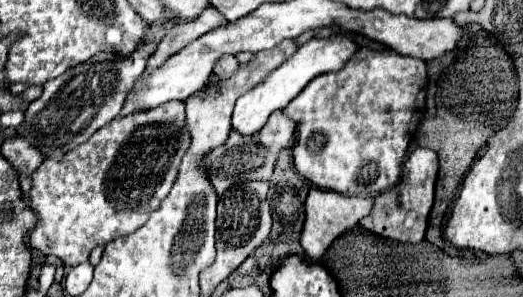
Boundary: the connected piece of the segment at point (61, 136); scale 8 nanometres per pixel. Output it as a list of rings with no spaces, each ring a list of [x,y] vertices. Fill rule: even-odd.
[[[144,41],[128,57],[104,51],[94,55],[88,63],[80,63],[64,71],[60,77],[46,81],[42,97],[30,103],[26,109],[22,123],[24,137],[28,137],[28,141],[46,157],[62,157],[66,151],[84,143],[94,131],[118,117],[128,91],[144,73],[156,47],[158,43]]]

